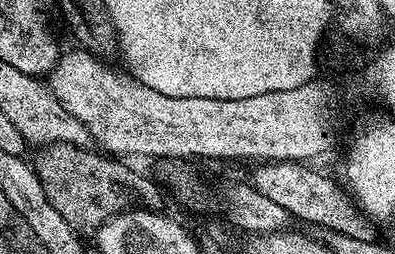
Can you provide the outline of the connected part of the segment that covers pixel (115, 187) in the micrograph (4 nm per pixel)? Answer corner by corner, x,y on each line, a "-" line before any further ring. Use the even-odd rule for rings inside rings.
48,144
40,147
33,159
37,178
41,178
41,186
45,189
45,198
53,202
57,214
61,214
71,228
80,234
95,234
111,216
126,212
132,206
152,210
160,207
164,192
162,187
159,189
149,177
134,172
127,165
130,163
99,150
91,150
77,144

